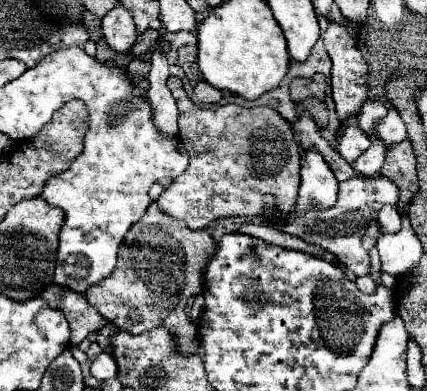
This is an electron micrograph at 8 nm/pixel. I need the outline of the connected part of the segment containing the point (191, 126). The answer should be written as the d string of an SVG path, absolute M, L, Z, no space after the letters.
M169 76L167 80L171 94L179 108L179 136L183 134L183 146L189 152L187 170L177 176L157 198L157 206L171 218L183 220L191 230L203 230L211 220L231 218L231 216L261 216L265 210L265 194L275 198L275 208L281 212L291 212L297 202L299 190L299 170L301 156L299 144L293 134L293 126L273 108L243 108L237 104L225 104L219 108L199 108L189 100L179 78Z

